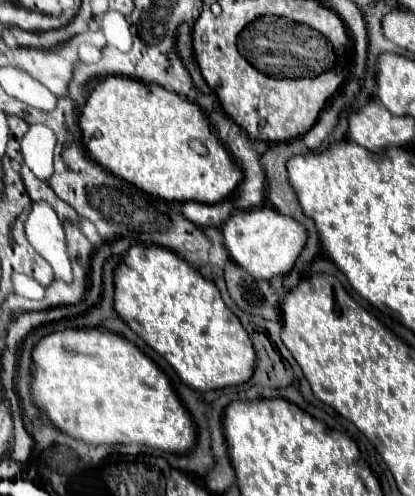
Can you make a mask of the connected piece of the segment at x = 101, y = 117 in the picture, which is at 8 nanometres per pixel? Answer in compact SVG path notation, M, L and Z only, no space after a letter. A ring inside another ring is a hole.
M109 75L89 89L77 123L89 157L111 175L135 183L151 197L177 203L219 203L227 199L241 181L239 167L211 131L201 109L159 85ZM191 139L203 139L207 155L195 153L189 147Z

